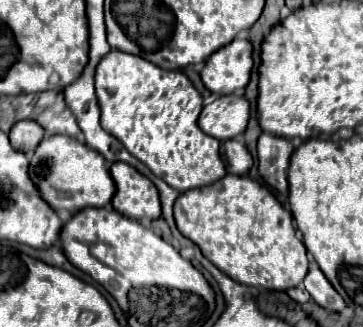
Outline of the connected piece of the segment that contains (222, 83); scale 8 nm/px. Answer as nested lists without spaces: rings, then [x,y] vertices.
[[[236,38],[228,46],[222,46],[212,54],[200,78],[204,86],[214,94],[232,94],[238,88],[244,88],[250,80],[252,70],[252,44],[244,38]]]

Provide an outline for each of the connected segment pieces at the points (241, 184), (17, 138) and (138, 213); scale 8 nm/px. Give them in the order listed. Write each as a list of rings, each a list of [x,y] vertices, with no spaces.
[[[226,174],[214,184],[180,194],[174,202],[174,220],[178,230],[234,282],[288,290],[298,286],[308,272],[306,248],[294,236],[292,214],[252,178]]]
[[[20,120],[10,130],[10,142],[20,152],[32,152],[44,136],[44,128],[40,128],[34,120]]]
[[[114,162],[110,166],[110,174],[116,184],[116,192],[112,198],[114,210],[134,220],[160,218],[162,210],[158,190],[144,174],[136,172],[126,162]]]

